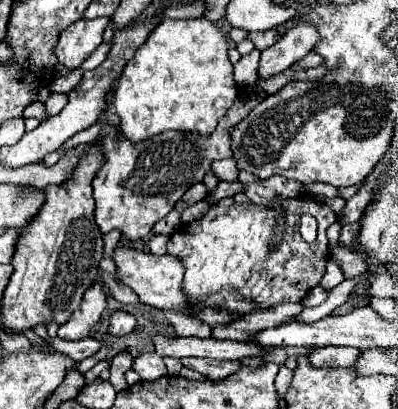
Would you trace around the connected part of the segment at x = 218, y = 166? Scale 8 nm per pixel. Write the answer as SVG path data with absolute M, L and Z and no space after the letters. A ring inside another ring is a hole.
M232 158L214 161L214 163L212 163L212 171L216 171L214 175L216 175L220 181L228 181L228 183L238 181L239 171L236 162Z

